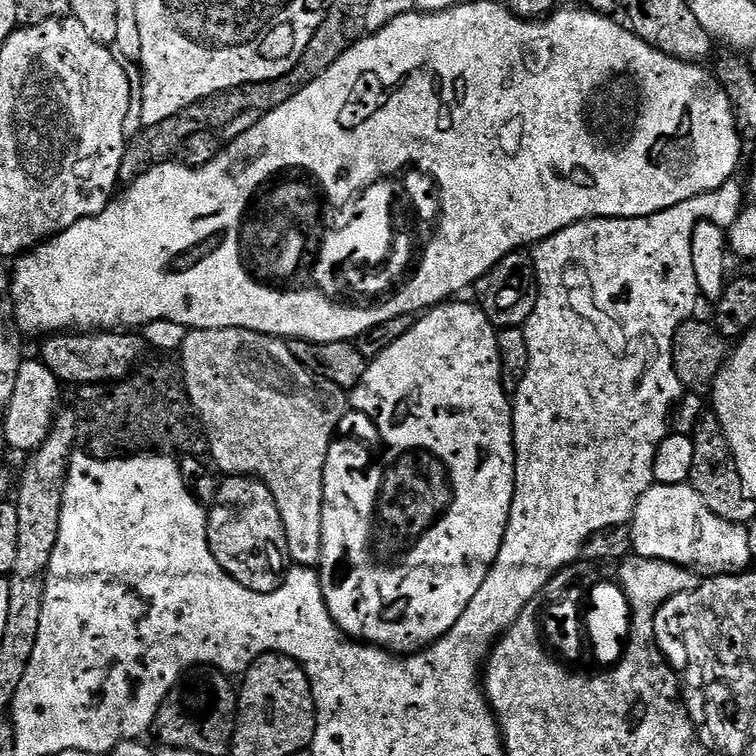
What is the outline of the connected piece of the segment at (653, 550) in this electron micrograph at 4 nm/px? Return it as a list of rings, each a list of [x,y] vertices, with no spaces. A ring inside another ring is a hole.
[[[653,483],[652,488],[646,490],[646,494],[642,494],[638,506],[632,512],[630,531],[632,552],[637,557],[646,560],[665,560],[671,564],[677,564],[680,568],[691,568],[697,574],[707,574],[709,577],[739,574],[745,571],[751,565],[748,563],[753,563],[754,560],[750,554],[750,538],[747,527],[718,518],[718,514],[714,514],[704,505],[702,498],[693,490],[691,483]]]

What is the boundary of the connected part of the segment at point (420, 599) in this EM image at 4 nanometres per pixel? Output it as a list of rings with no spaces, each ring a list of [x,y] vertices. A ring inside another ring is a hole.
[[[445,302],[437,304],[434,308],[427,309],[427,311],[413,323],[412,328],[406,330],[406,334],[402,334],[402,338],[395,340],[390,347],[382,350],[382,354],[378,354],[375,358],[368,361],[368,368],[362,374],[358,386],[351,389],[350,404],[353,404],[362,415],[369,416],[369,418],[372,419],[372,424],[376,427],[376,432],[380,435],[381,442],[384,443],[388,449],[386,449],[377,460],[367,460],[366,457],[360,456],[358,449],[352,448],[350,441],[336,438],[333,439],[330,450],[326,454],[326,466],[324,467],[324,505],[322,506],[322,530],[320,531],[320,562],[318,571],[320,574],[322,594],[324,595],[324,601],[330,612],[330,618],[344,631],[344,635],[351,636],[352,639],[359,640],[366,644],[374,644],[377,648],[384,648],[387,652],[397,654],[419,652],[421,648],[426,648],[438,638],[445,636],[450,630],[450,626],[454,626],[454,622],[458,622],[458,618],[462,618],[462,610],[466,610],[466,606],[470,606],[470,598],[474,598],[474,594],[478,594],[482,582],[486,582],[486,574],[490,570],[494,558],[498,558],[498,550],[502,546],[502,538],[506,534],[506,526],[510,518],[510,506],[514,498],[514,486],[516,485],[516,451],[514,450],[514,434],[512,433],[512,405],[510,403],[509,393],[504,391],[504,387],[500,381],[500,355],[498,354],[498,346],[496,345],[497,329],[492,327],[492,323],[486,318],[484,311],[475,303],[456,303],[460,302]]]

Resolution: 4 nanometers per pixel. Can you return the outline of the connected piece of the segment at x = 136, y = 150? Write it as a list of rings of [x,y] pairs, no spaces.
[[[336,6],[329,7],[324,14],[323,22],[316,27],[314,38],[310,38],[310,46],[302,50],[302,58],[298,58],[296,65],[286,74],[266,82],[250,82],[242,86],[234,86],[230,90],[222,90],[218,94],[210,94],[178,110],[178,114],[166,118],[166,122],[141,127],[139,129],[141,132],[133,140],[131,137],[125,143],[120,180],[131,182],[142,173],[148,172],[154,165],[169,163],[169,154],[175,153],[181,142],[190,138],[190,134],[219,133],[222,126],[234,122],[234,118],[238,118],[238,114],[246,114],[246,110],[258,110],[261,114],[278,110],[278,106],[290,102],[294,94],[301,92],[311,80],[318,78],[330,66],[334,66],[334,62],[338,62],[340,55],[354,43],[354,37],[357,35],[355,32],[356,24],[348,17],[346,9],[336,8]]]

